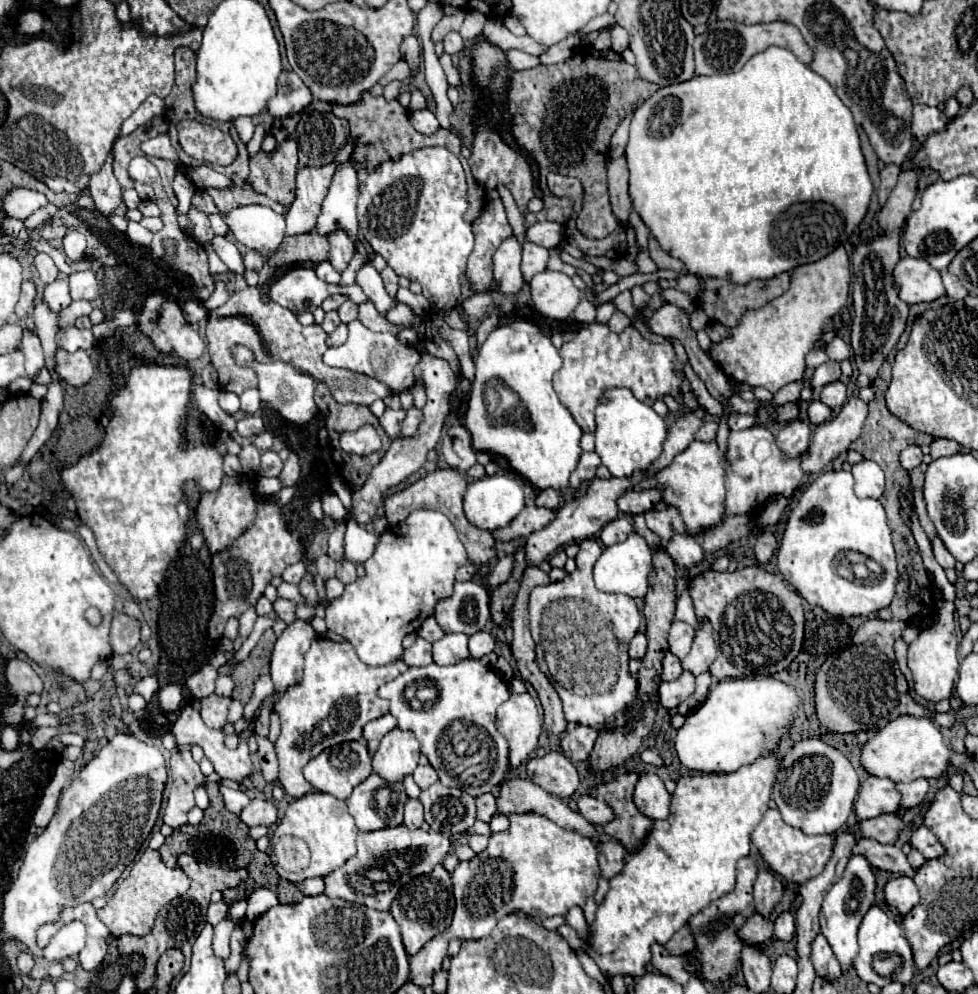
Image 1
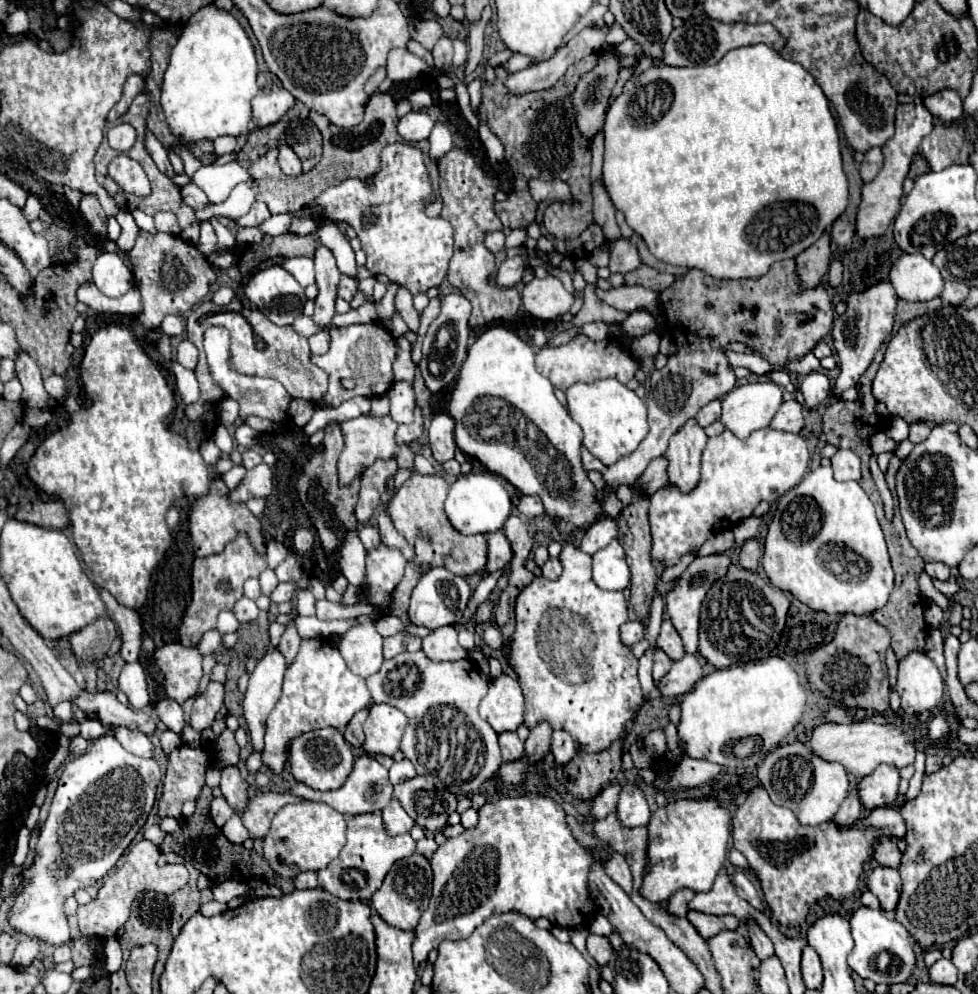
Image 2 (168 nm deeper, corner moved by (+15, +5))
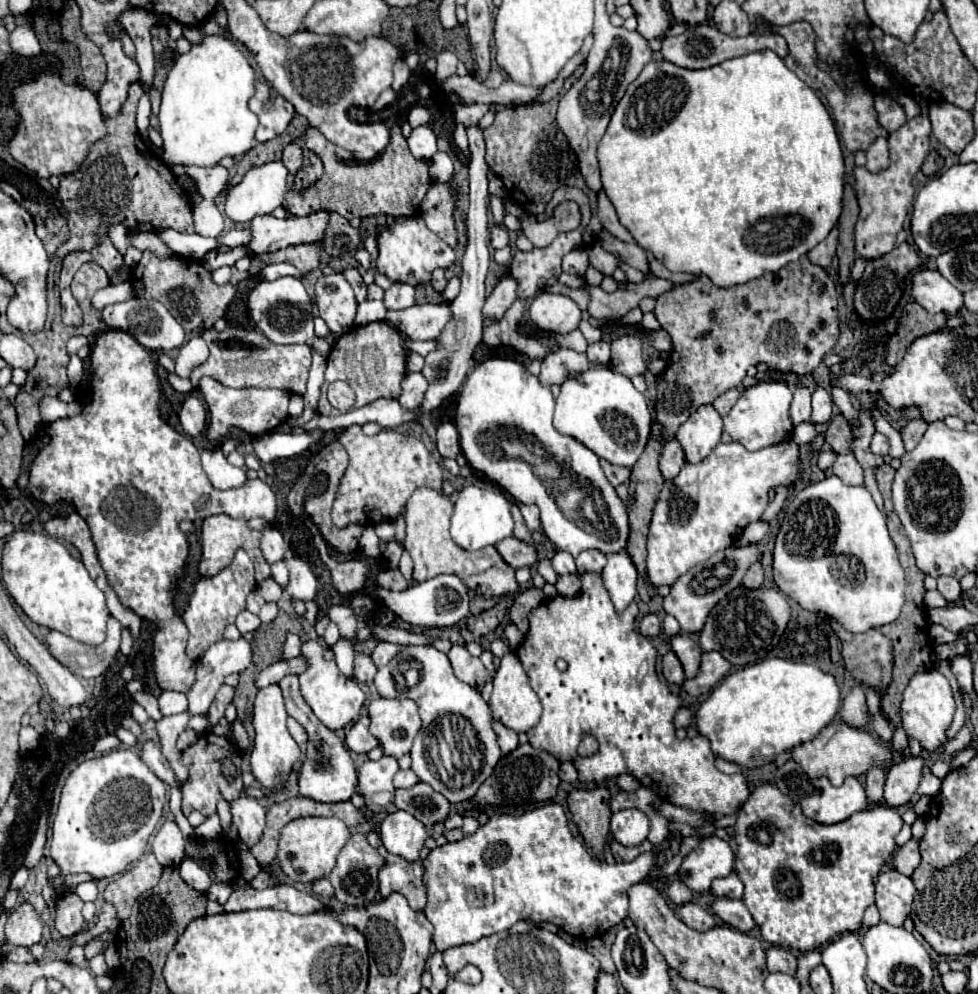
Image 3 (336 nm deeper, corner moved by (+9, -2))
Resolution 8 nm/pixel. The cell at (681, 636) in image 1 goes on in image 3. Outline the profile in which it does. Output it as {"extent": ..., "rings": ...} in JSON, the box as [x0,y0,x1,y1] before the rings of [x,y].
{"extent":[672,636,702,678],"rings":[[[674,636],[672,638],[672,650],[676,652],[678,660],[682,662],[686,678],[694,678],[698,674],[700,656],[702,656],[702,648],[698,646],[698,642],[694,642],[688,636]]]}

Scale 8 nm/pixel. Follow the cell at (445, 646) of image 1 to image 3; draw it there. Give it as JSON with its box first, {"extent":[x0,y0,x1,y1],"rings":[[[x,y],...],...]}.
{"extent":[448,644,490,690],"rings":[[[454,644],[448,652],[448,658],[452,662],[456,678],[466,682],[468,686],[474,686],[474,690],[482,690],[484,684],[490,680],[490,674],[480,662],[480,658],[470,656],[462,644]]]}

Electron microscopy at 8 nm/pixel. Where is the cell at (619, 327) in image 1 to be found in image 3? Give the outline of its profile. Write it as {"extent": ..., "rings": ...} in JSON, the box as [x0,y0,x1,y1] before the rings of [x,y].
{"extent":[586,340,610,366],"rings":[[[604,340],[594,342],[594,344],[588,346],[586,356],[590,358],[590,362],[596,362],[596,364],[602,364],[602,366],[608,366],[608,362],[610,362],[610,344],[604,342]]]}

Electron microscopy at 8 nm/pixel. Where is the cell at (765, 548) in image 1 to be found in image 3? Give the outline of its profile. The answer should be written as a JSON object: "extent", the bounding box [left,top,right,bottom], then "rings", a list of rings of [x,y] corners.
{"extent":[744,562,764,590],"rings":[[[756,562],[750,566],[750,570],[746,572],[744,576],[744,586],[750,588],[750,590],[756,590],[762,586],[762,580],[764,580],[764,572],[762,572],[762,564]]]}

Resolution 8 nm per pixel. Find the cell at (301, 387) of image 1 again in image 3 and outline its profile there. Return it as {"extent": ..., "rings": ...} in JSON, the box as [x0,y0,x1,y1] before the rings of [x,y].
{"extent":[198,378,288,442],"rings":[[[202,378],[198,384],[200,394],[204,396],[206,404],[210,404],[210,426],[206,438],[216,442],[230,432],[230,428],[240,428],[250,436],[260,436],[264,432],[274,430],[288,418],[288,392],[284,390],[260,390],[260,388],[244,388],[234,390],[222,386],[212,378]]]}

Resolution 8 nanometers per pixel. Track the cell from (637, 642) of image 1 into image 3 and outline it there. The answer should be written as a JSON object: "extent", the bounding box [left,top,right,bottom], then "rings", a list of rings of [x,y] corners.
{"extent":[640,614,660,638],"rings":[[[646,614],[640,622],[640,634],[642,636],[648,636],[648,638],[654,638],[660,634],[660,620],[656,614]]]}

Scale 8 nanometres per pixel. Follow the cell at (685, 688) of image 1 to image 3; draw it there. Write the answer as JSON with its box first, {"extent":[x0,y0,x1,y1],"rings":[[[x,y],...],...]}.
{"extent":[682,650,732,696],"rings":[[[716,650],[702,652],[702,666],[700,666],[698,676],[692,680],[686,680],[682,684],[682,688],[690,696],[708,694],[730,670],[732,670],[730,662],[726,662],[726,658],[722,658],[722,654],[718,654]]]}

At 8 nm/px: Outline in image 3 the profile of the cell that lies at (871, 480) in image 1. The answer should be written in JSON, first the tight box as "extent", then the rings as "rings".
{"extent":[832,454,864,486],"rings":[[[838,454],[832,472],[834,472],[844,484],[850,484],[850,486],[860,486],[860,484],[864,482],[864,478],[862,478],[862,468],[858,466],[858,462],[856,462],[856,458],[854,458],[852,454]]]}

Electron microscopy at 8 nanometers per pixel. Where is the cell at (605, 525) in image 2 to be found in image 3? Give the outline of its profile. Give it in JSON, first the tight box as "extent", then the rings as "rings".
{"extent":[576,550,606,574],"rings":[[[586,550],[576,558],[578,574],[586,574],[586,572],[600,574],[604,566],[606,566],[606,556],[602,552],[598,552],[598,550]]]}

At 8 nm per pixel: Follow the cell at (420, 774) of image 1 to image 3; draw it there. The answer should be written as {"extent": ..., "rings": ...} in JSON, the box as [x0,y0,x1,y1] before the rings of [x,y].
{"extent":[394,770,418,788],"rings":[[[398,770],[394,776],[394,786],[396,788],[410,788],[414,784],[418,784],[418,776],[412,770]]]}

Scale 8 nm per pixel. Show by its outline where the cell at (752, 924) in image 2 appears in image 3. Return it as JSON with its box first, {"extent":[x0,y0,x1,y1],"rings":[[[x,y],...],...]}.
{"extent":[766,948,798,976],"rings":[[[768,948],[766,950],[768,956],[768,970],[770,972],[786,972],[790,976],[796,974],[796,966],[798,966],[798,958],[794,952],[786,950],[786,948]]]}

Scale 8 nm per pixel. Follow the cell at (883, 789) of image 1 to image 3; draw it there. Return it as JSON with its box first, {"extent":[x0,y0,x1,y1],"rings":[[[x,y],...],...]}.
{"extent":[884,756,926,806],"rings":[[[922,756],[918,758],[906,758],[900,760],[896,766],[890,768],[888,778],[886,778],[886,788],[884,788],[884,800],[890,806],[904,806],[910,802],[912,794],[916,792],[920,778],[922,778],[922,768],[926,760]]]}

